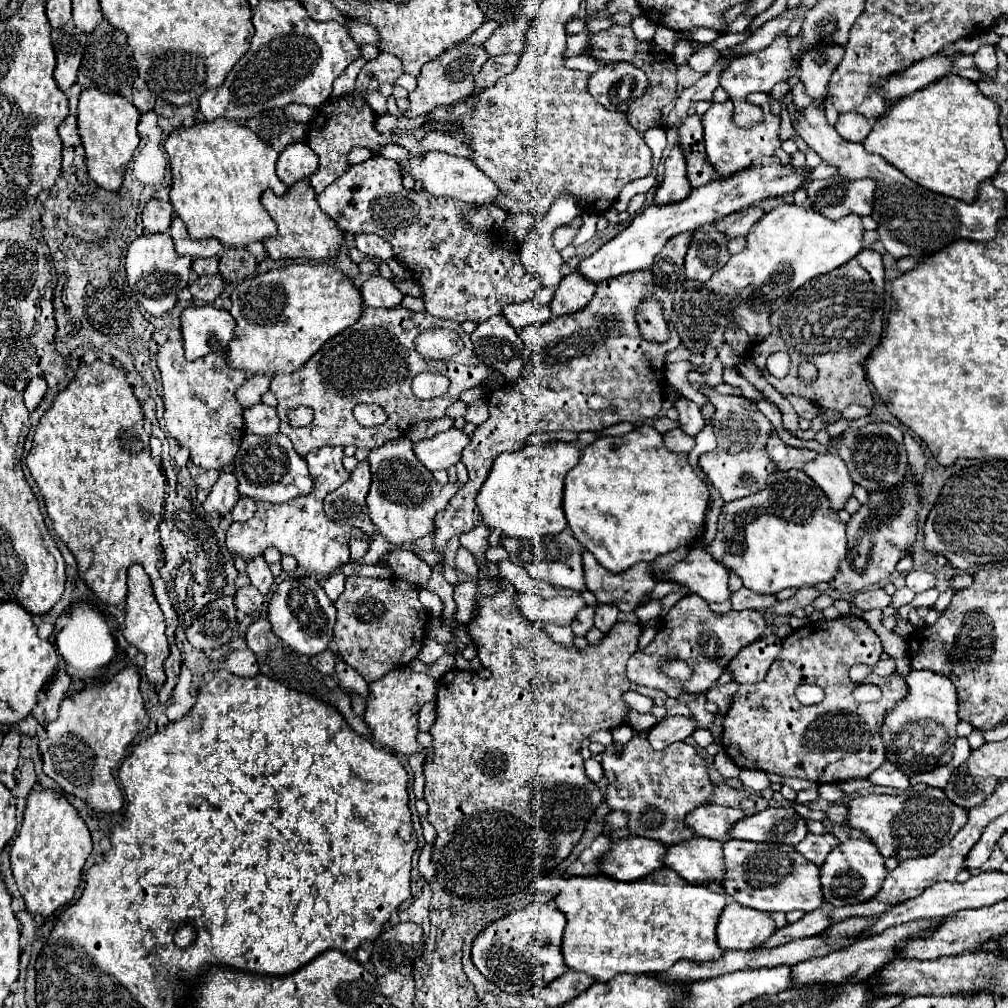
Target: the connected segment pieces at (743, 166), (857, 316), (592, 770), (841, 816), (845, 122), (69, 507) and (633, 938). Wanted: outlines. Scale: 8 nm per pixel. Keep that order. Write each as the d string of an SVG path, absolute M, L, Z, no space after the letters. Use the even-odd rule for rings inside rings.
M717 88L713 94L713 104L711 108L703 114L703 128L705 128L705 150L707 150L707 158L715 170L715 178L729 178L735 176L743 170L747 170L749 166L753 166L753 162L757 158L765 158L765 156L775 156L775 150L781 148L781 138L779 138L779 128L781 118L777 114L770 113L769 94L752 93L747 96L747 102L761 106L764 112L764 119L761 124L753 126L751 130L743 130L743 128L735 128L733 126L733 102L727 100L727 92Z
M867 248L861 250L851 262L837 270L813 278L789 298L783 308L773 312L773 334L763 342L757 342L749 356L757 364L767 382L773 384L783 396L797 394L809 402L843 410L849 404L861 404L873 408L873 392L869 388L863 362L871 350L881 342L883 334L883 304L885 304L885 270L881 254ZM775 352L787 352L791 356L791 370L785 378L775 378L767 372L765 360ZM813 362L817 366L817 378L805 382L799 378L799 366Z
M593 758L585 760L585 772L587 772L587 776L589 776L593 782L599 782L599 780L603 778L603 768L601 768L601 764L599 764L597 760L593 760Z
M831 804L831 806L827 808L827 814L829 814L831 822L837 826L837 824L843 824L843 822L847 822L845 818L849 816L849 808L847 808L845 804Z
M839 114L839 120L835 124L835 130L839 132L841 138L849 140L849 142L863 142L865 136L871 132L873 122L869 122L867 118L861 118L861 114Z
M101 360L81 364L75 378L55 396L51 410L41 418L33 448L27 454L27 468L45 498L57 536L77 560L79 576L101 602L113 606L125 602L127 570L133 564L141 564L149 574L155 598L165 614L171 646L171 654L165 660L167 682L159 690L159 702L165 704L181 668L181 652L175 644L177 612L157 566L165 476L149 456L149 434L143 430L141 404L125 372Z
M666 866L635 882L571 876L567 888L555 896L555 904L567 916L565 964L599 982L609 982L621 972L665 972L677 960L705 962L723 954L715 940L715 926L725 896L707 886L693 886Z

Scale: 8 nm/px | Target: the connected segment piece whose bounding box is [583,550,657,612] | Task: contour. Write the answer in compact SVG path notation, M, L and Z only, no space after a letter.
M583 550L583 570L587 588L595 594L599 604L613 602L623 612L633 612L641 602L651 600L651 588L657 580L647 562L639 562L621 574L605 570L589 550Z

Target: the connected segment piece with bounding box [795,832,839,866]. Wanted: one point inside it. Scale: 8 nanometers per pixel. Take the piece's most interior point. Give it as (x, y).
(815, 848)

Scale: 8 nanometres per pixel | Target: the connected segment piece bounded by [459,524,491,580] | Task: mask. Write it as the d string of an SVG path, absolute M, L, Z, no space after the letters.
M477 524L471 532L465 532L459 536L461 540L461 546L467 548L475 560L477 560L477 566L479 566L479 580L489 580L491 576L487 574L487 568L485 568L485 552L489 548L489 528L485 528L483 524Z

